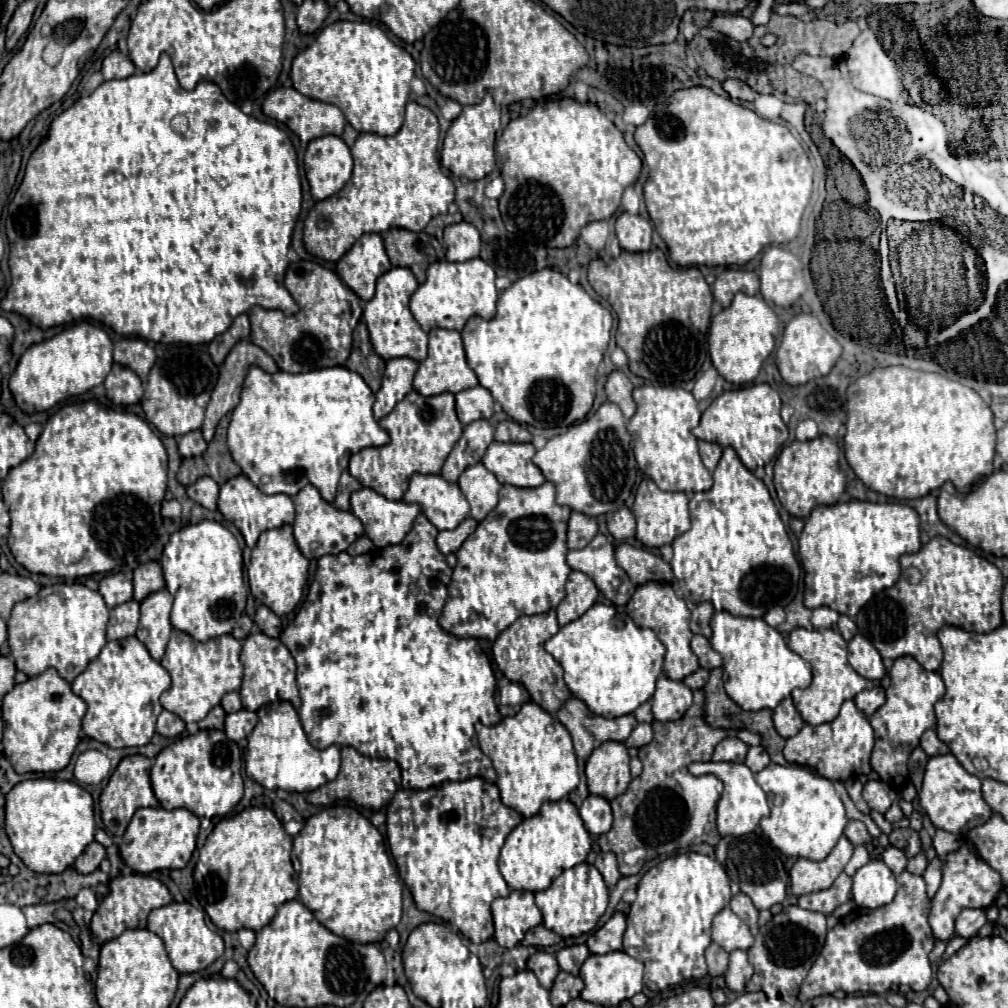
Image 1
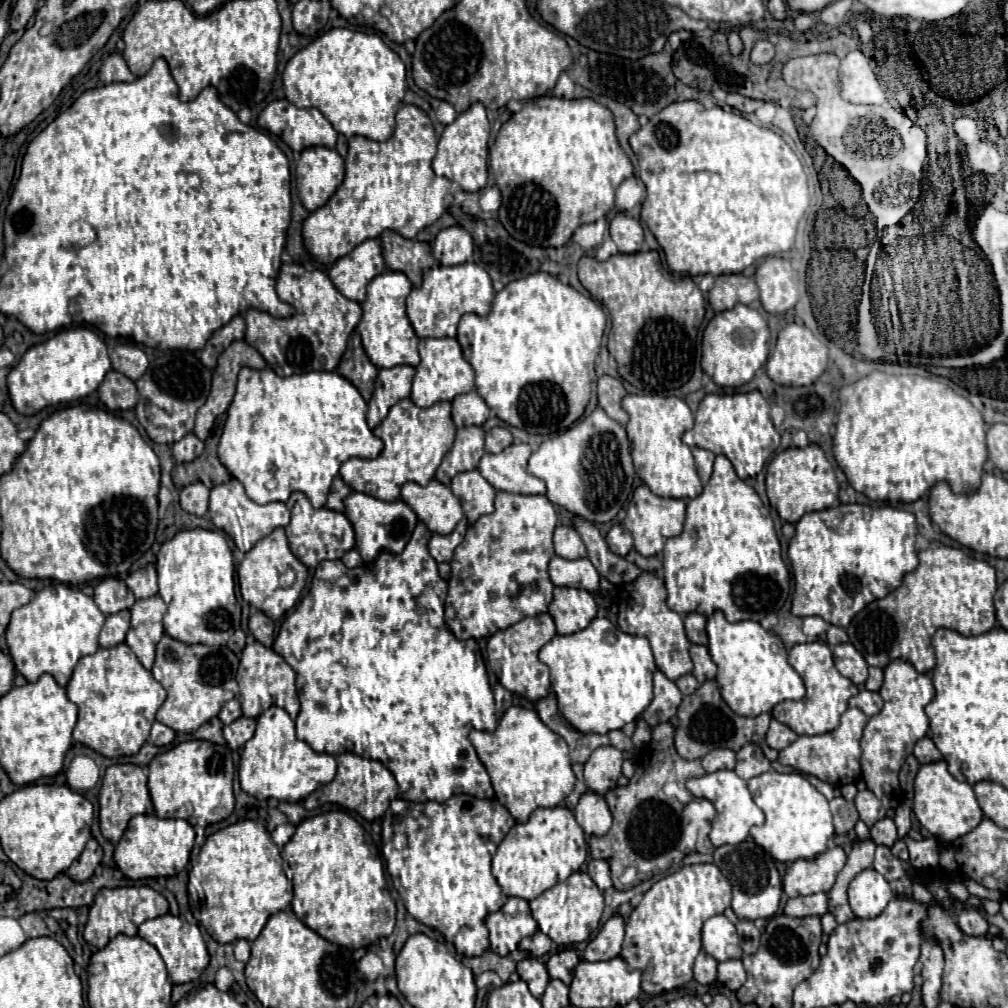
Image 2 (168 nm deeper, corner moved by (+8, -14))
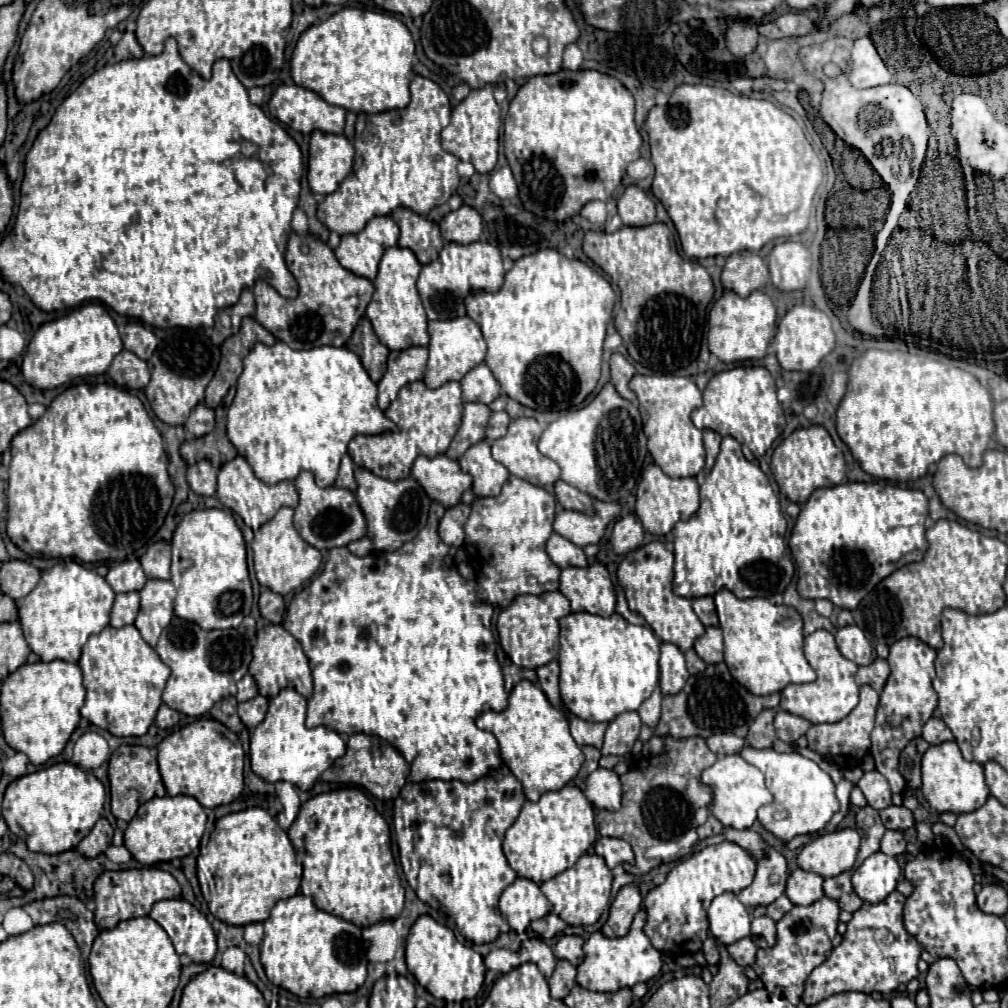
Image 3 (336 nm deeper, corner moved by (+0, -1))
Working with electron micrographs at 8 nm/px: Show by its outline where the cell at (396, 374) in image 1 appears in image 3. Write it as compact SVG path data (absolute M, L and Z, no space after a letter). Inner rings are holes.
M410 346L406 350L392 350L388 356L388 370L378 382L378 406L386 410L396 398L398 390L408 382L422 380L426 370L428 350L424 346Z

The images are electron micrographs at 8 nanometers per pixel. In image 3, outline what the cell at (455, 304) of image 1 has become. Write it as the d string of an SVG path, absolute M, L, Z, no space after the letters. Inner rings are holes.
M448 242L444 244L438 260L430 262L428 266L422 266L422 272L418 276L418 292L426 308L426 316L430 320L450 320L462 316L462 300L470 292L478 290L496 292L500 290L502 282L504 282L502 254L496 246L488 242L472 242L464 246Z

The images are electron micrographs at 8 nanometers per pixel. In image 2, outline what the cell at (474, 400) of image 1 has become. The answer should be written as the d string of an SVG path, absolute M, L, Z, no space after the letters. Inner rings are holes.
M470 391L466 395L458 395L452 401L452 421L458 429L470 427L470 425L480 427L480 425L484 425L484 421L488 417L490 417L490 409L476 391Z

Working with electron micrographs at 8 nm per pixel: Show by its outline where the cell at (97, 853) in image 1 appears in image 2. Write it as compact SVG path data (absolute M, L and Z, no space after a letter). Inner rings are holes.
M90 839L86 843L82 855L76 859L76 863L72 863L66 869L66 875L70 879L76 879L76 883L84 883L94 875L94 871L100 865L100 861L102 861L102 849L94 839Z

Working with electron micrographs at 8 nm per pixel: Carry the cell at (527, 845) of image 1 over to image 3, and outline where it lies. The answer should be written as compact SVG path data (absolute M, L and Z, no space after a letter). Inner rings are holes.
M576 784L562 790L546 792L538 802L526 800L516 822L506 830L504 854L512 870L536 884L542 884L570 868L596 840L594 808Z

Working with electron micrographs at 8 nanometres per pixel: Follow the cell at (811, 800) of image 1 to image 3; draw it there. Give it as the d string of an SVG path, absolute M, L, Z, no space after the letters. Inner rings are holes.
M750 746L740 750L740 756L748 764L760 768L766 776L766 786L772 792L774 800L772 804L758 810L758 820L776 838L788 842L798 834L820 832L830 822L834 812L838 812L840 804L834 794L834 782L816 762L804 758L798 752L776 752L774 748L758 750Z

